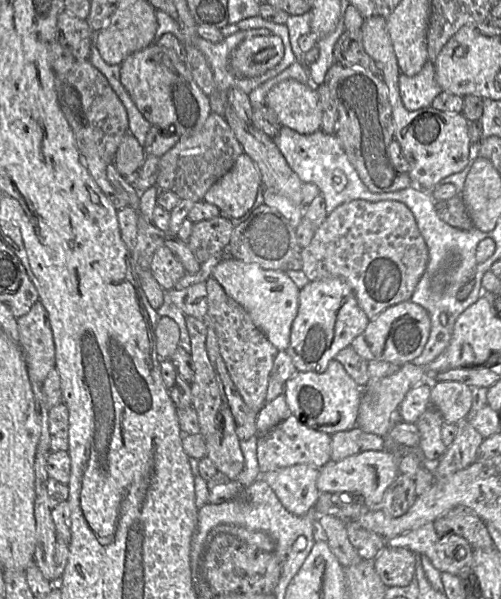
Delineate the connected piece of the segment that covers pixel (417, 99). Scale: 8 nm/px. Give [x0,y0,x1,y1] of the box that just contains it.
[399,61,443,111]

